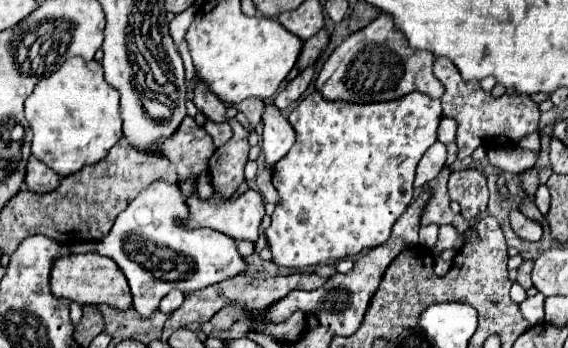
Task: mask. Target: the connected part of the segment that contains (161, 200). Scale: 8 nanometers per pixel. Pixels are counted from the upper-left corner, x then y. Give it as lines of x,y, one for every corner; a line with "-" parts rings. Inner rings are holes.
154,180
116,218
110,234
104,240
72,244
70,250
74,254
96,252
112,258
128,280
132,308
140,316
148,318
158,310
160,300
172,288
194,292
222,282
224,278
232,278
246,268
244,260
238,256
236,242
230,236
214,230
188,230
178,226
178,208
188,208
186,196
180,192
180,188
164,180

